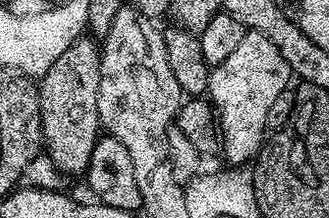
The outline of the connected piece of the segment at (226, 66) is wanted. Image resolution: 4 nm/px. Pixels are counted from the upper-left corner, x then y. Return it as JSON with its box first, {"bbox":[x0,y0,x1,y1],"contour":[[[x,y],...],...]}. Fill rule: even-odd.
{"bbox":[207,31,293,166],"contour":[[[255,31],[245,32],[236,50],[209,72],[207,96],[214,106],[218,137],[229,166],[251,162],[261,152],[266,141],[270,106],[284,89],[289,88],[291,81],[288,80],[293,80],[293,77],[292,68],[286,59],[282,59],[278,47],[265,33]]]}

